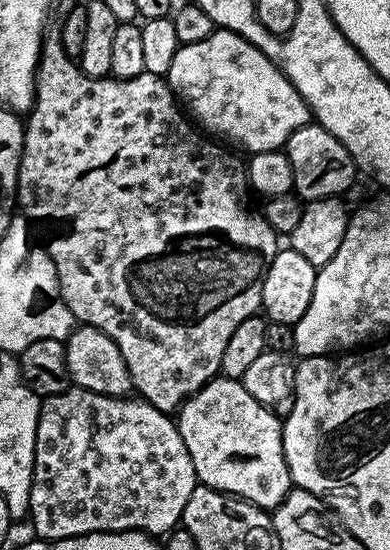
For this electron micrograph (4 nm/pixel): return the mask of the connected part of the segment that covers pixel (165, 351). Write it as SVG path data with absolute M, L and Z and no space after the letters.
M54 24L47 25L45 34L42 35L42 54L38 58L38 71L34 73L34 106L30 109L30 113L24 122L22 131L22 163L20 164L20 172L16 179L16 202L20 207L21 213L27 219L42 222L42 226L46 229L46 239L44 245L50 254L50 259L54 262L54 267L58 273L58 283L62 292L64 304L68 304L68 308L72 312L75 323L85 324L87 326L95 326L100 328L100 332L104 332L104 336L108 336L116 344L116 348L120 348L120 356L124 356L124 364L128 364L128 372L130 379L134 382L134 390L143 398L145 402L151 402L158 410L174 412L181 407L187 398L192 397L197 390L204 388L204 384L208 384L213 378L219 377L222 369L222 361L224 360L224 347L228 344L228 339L232 337L232 332L236 332L236 327L244 320L248 320L253 314L262 310L262 289L264 288L264 276L268 272L268 268L272 264L272 260L277 256L280 249L280 235L274 230L272 224L267 220L265 213L256 211L250 207L250 194L248 189L248 170L242 162L233 154L233 149L227 148L225 145L217 146L187 115L182 115L183 107L174 96L170 85L166 83L165 77L160 74L147 74L143 72L140 76L132 76L131 78L115 78L107 76L104 78L89 78L82 71L75 59L65 54L64 48L61 46L61 32L59 27Z

